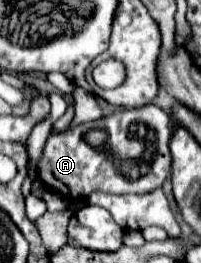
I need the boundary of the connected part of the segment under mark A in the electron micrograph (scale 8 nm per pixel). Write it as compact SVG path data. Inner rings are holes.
M150 103L136 109L116 111L94 123L82 123L64 133L52 133L44 147L44 157L38 163L40 181L58 191L68 199L86 199L94 191L104 191L112 195L122 193L150 193L150 189L162 187L166 177L170 175L170 117L158 105ZM90 131L102 131L104 143L102 147L92 147L86 139ZM142 157L142 177L128 179L122 173L122 165L126 161L138 161Z

